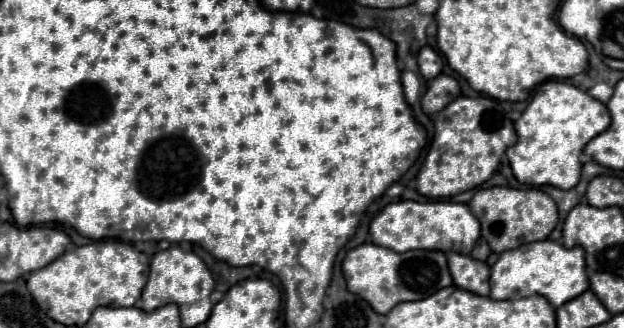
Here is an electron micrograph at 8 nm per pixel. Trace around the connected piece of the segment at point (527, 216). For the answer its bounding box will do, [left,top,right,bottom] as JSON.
[468,186,558,254]

